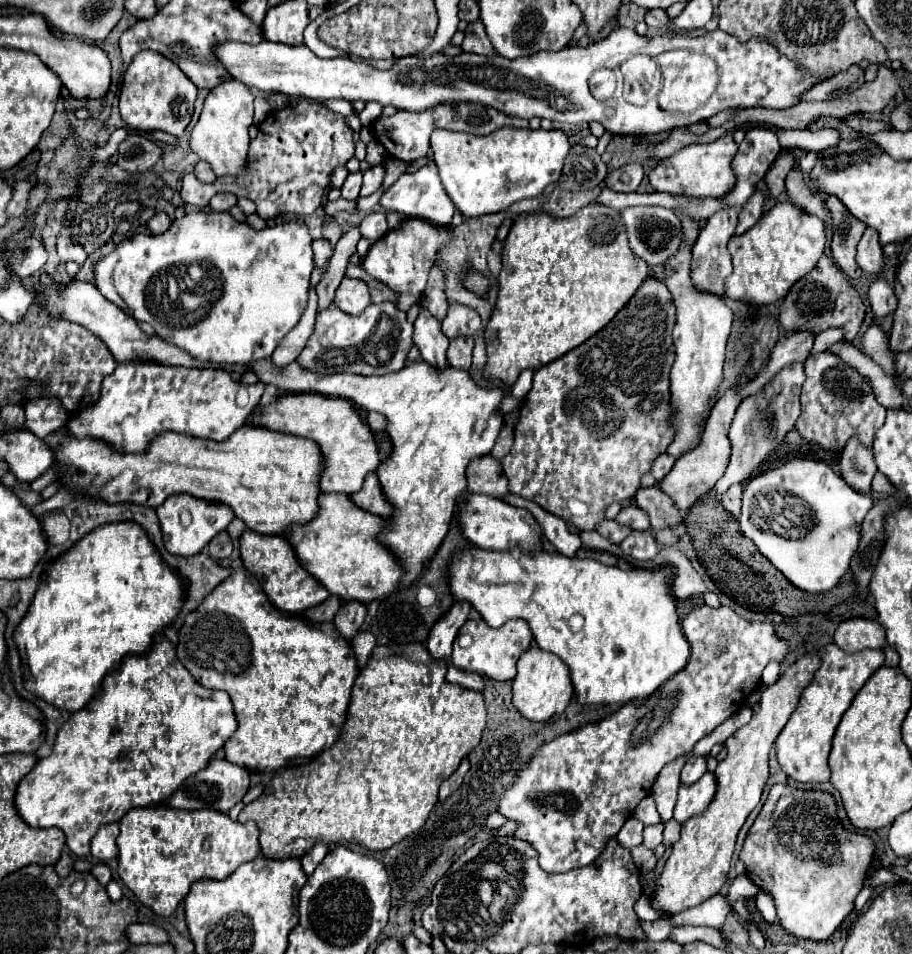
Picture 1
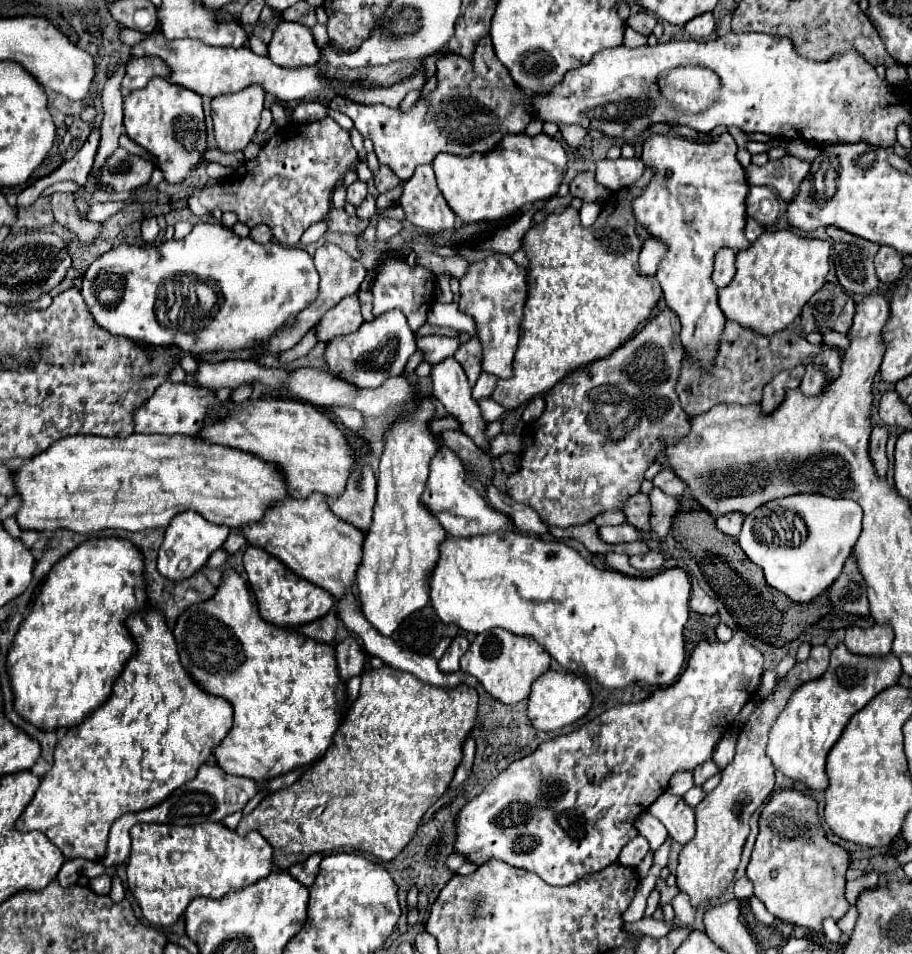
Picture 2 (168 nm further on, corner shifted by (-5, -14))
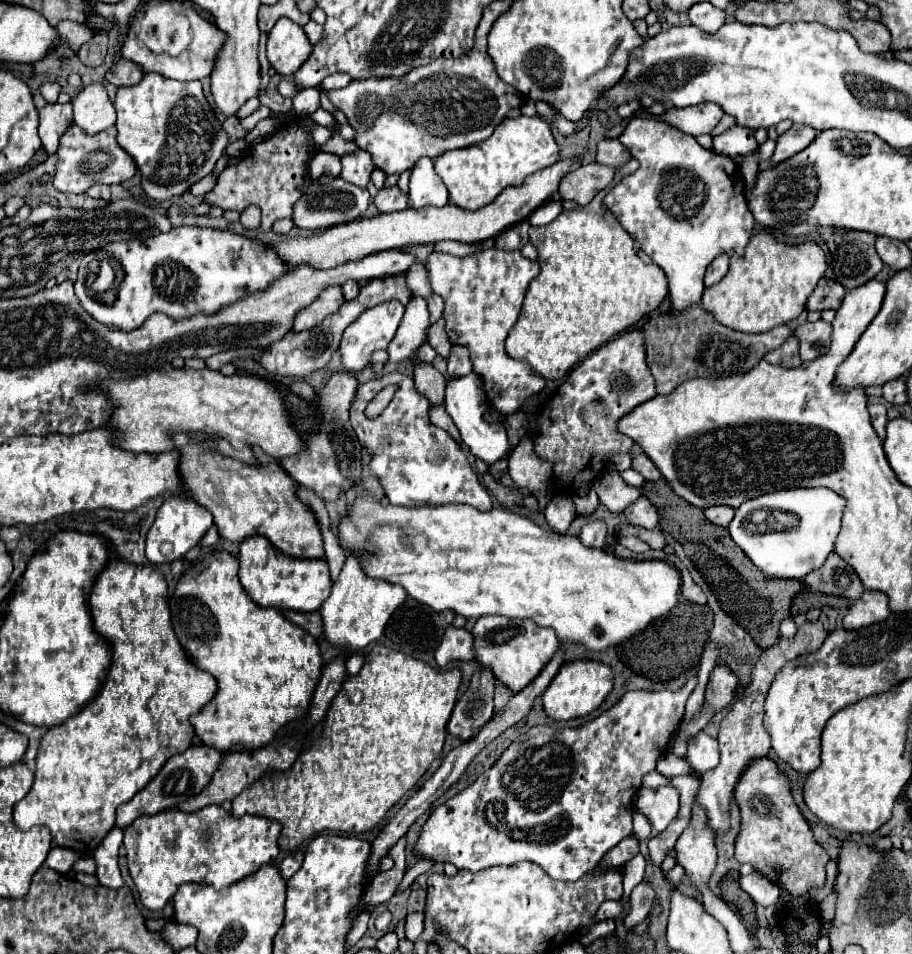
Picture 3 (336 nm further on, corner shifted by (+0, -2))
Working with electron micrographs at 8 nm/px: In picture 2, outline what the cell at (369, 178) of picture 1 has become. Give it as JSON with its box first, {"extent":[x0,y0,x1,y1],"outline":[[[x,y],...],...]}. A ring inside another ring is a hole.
{"extent":[356,195,376,219],"outline":[[[368,195],[368,197],[362,201],[362,205],[356,207],[356,215],[358,215],[360,219],[370,219],[374,213],[376,213],[376,197]]]}

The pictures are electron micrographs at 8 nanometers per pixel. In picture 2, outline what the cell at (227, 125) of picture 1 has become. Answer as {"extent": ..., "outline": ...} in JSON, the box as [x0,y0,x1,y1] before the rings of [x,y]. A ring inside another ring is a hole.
{"extent":[212,87,264,153],"outline":[[[246,87],[234,95],[212,99],[212,121],[216,147],[222,153],[244,151],[252,141],[260,113],[264,109],[264,93],[260,87]]]}

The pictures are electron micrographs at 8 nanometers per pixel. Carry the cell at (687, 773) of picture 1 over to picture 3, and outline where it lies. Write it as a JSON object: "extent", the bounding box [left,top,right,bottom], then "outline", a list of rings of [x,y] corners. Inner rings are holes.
{"extent":[687,731,719,775],"outline":[[[699,731],[691,741],[689,741],[689,753],[687,753],[687,763],[697,775],[703,775],[705,771],[717,767],[719,763],[719,747],[717,739],[711,737],[705,731]]]}

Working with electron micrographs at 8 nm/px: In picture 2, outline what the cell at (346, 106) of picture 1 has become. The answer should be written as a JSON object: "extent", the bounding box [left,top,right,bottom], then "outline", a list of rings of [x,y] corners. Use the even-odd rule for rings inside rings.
{"extent":[292,101,328,123],"outline":[[[302,101],[296,105],[294,113],[292,113],[294,121],[298,123],[312,123],[312,121],[320,121],[324,117],[328,117],[328,107],[320,101]]]}

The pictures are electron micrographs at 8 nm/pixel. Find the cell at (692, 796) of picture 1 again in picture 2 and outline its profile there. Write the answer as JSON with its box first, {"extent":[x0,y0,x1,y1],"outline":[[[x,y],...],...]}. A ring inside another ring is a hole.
{"extent":[650,793,694,845],"outline":[[[664,793],[650,807],[650,813],[664,823],[676,843],[686,845],[686,841],[694,835],[694,807],[686,805],[684,799],[678,795]]]}

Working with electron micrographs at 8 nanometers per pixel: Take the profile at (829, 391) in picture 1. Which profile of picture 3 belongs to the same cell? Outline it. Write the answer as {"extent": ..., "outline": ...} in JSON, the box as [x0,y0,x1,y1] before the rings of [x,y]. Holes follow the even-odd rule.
{"extent":[795,319,831,361],"outline":[[[819,319],[817,323],[803,323],[795,329],[795,335],[801,341],[801,359],[803,361],[813,361],[821,355],[823,349],[829,349],[831,343],[831,323],[825,323]]]}

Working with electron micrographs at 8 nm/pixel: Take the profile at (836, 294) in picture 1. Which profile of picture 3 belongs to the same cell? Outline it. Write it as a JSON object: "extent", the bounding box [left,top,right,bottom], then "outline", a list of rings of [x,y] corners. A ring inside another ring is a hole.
{"extent":[807,279,845,311],"outline":[[[821,279],[807,301],[807,311],[839,309],[845,295],[845,287],[835,279]]]}

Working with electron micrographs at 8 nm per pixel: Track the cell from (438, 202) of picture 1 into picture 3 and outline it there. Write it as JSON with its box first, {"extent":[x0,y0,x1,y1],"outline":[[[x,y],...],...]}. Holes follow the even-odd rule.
{"extent":[409,159,449,209],"outline":[[[419,159],[417,165],[411,169],[411,183],[409,183],[409,205],[419,209],[425,205],[443,207],[449,203],[447,187],[443,185],[441,177],[433,169],[431,159]]]}

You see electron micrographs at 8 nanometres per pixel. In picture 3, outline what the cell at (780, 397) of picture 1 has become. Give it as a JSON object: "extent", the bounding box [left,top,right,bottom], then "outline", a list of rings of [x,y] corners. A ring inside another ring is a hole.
{"extent":[765,335,803,367],"outline":[[[791,335],[781,347],[769,351],[765,355],[765,361],[781,365],[781,367],[799,367],[803,363],[799,357],[799,339],[795,335]]]}

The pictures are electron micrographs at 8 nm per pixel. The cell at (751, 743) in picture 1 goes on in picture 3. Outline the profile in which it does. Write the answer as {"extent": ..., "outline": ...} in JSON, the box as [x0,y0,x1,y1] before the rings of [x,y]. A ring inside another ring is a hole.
{"extent":[697,621,827,833],"outline":[[[819,621],[815,623],[803,623],[797,633],[787,639],[783,635],[779,635],[777,643],[773,643],[769,649],[763,651],[763,655],[759,657],[759,661],[753,665],[751,671],[751,679],[745,685],[743,693],[737,697],[735,705],[729,709],[729,713],[725,715],[725,719],[721,721],[719,727],[719,751],[721,751],[721,761],[715,769],[703,773],[701,777],[701,789],[697,791],[697,801],[699,805],[703,805],[707,809],[707,817],[709,817],[709,825],[713,827],[715,833],[725,833],[729,829],[729,801],[733,799],[733,789],[741,777],[741,773],[745,771],[745,765],[755,759],[755,757],[765,757],[771,749],[771,739],[769,733],[763,727],[763,703],[767,697],[767,691],[775,679],[775,673],[789,661],[793,661],[795,657],[803,655],[803,653],[811,653],[817,651],[821,647],[821,643],[825,641],[827,631],[823,629],[823,625]]]}

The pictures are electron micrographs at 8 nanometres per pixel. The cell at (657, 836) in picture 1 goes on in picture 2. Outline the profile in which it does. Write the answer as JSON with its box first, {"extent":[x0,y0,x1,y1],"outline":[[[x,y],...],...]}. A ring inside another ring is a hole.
{"extent":[636,811,668,849],"outline":[[[648,811],[642,813],[642,815],[636,819],[636,829],[638,829],[640,835],[644,835],[644,837],[648,839],[650,849],[658,849],[658,847],[664,843],[664,839],[668,837],[666,827],[664,827],[656,817],[652,817]]]}

